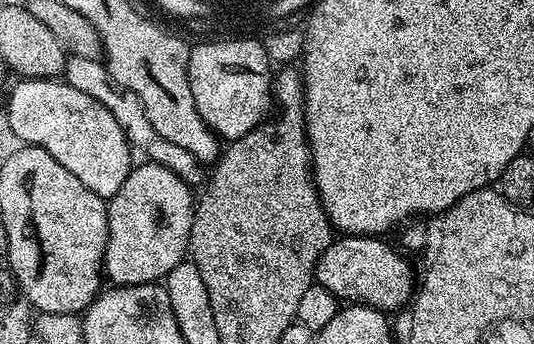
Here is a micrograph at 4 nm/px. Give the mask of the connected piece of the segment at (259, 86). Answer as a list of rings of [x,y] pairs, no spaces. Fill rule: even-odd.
[[[253,43],[218,44],[201,47],[195,53],[190,51],[189,84],[199,117],[225,141],[251,133],[251,129],[270,118],[269,106],[272,108],[275,103],[267,57]]]

